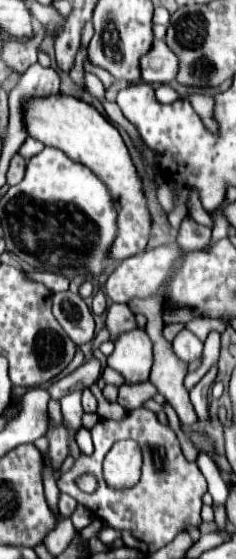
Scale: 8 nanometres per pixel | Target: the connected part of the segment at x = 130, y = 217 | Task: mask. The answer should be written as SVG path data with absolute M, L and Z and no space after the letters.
M48 96L46 100L32 100L28 104L28 134L46 146L56 146L68 158L88 166L104 184L108 184L114 200L118 202L118 228L120 236L112 246L112 260L126 260L142 252L148 244L152 218L144 194L144 182L138 174L132 156L120 132L90 104L72 96Z

